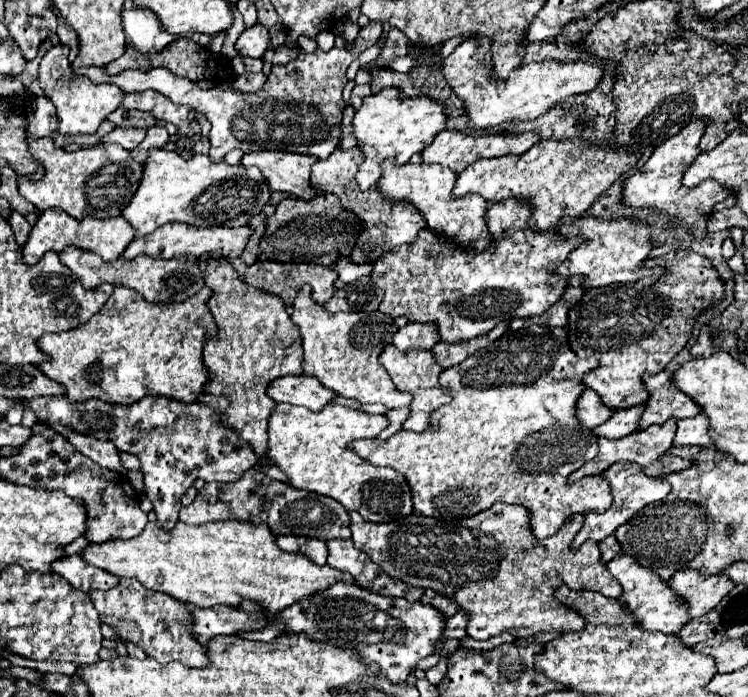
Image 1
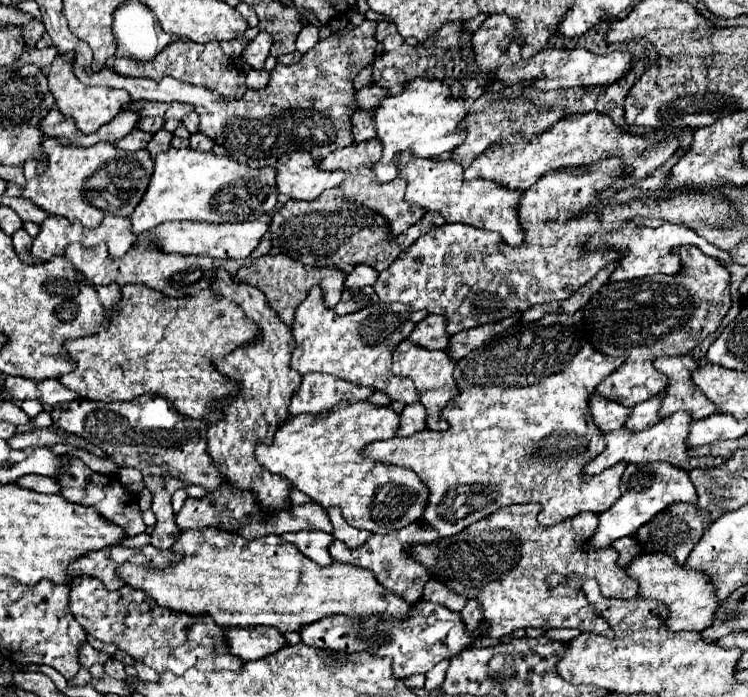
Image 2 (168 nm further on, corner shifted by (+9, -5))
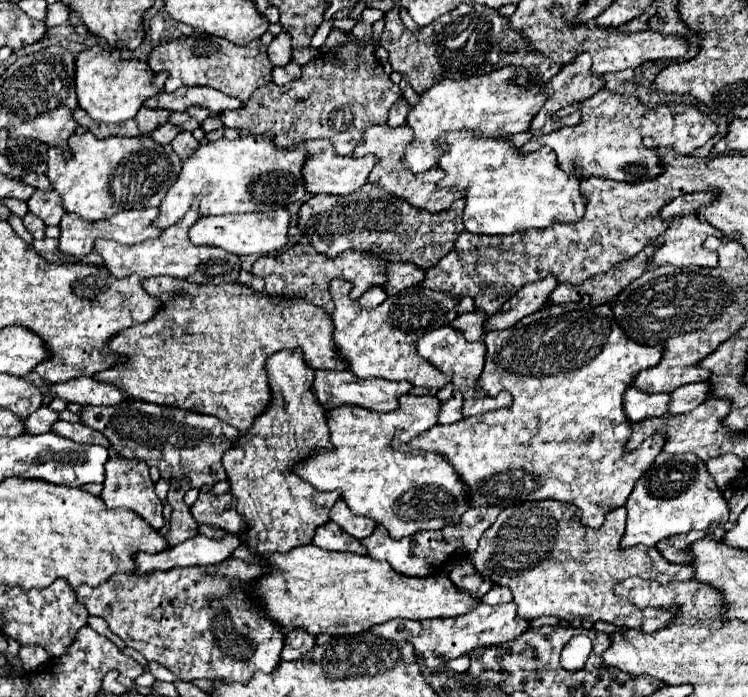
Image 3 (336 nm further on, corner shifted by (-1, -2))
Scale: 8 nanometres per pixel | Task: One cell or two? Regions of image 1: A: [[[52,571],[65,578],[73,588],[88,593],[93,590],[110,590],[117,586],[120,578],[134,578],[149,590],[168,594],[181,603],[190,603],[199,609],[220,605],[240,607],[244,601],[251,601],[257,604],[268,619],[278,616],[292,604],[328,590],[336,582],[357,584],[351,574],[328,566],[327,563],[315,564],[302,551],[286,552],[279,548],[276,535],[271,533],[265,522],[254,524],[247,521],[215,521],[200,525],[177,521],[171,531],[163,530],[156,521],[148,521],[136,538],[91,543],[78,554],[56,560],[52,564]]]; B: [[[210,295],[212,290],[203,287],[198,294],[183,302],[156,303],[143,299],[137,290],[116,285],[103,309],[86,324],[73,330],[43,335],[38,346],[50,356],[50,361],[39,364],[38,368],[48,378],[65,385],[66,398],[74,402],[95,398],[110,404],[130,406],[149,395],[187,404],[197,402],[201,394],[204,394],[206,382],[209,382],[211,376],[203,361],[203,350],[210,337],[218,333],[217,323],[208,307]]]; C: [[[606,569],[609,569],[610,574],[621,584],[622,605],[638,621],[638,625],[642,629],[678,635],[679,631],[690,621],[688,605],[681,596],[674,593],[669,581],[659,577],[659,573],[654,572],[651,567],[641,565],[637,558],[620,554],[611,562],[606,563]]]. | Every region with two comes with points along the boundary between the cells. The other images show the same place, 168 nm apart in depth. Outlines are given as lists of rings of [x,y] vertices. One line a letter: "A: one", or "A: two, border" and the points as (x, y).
A: two, border (80, 552), (87, 562), (113, 573), (119, 579)
B: one
C: one

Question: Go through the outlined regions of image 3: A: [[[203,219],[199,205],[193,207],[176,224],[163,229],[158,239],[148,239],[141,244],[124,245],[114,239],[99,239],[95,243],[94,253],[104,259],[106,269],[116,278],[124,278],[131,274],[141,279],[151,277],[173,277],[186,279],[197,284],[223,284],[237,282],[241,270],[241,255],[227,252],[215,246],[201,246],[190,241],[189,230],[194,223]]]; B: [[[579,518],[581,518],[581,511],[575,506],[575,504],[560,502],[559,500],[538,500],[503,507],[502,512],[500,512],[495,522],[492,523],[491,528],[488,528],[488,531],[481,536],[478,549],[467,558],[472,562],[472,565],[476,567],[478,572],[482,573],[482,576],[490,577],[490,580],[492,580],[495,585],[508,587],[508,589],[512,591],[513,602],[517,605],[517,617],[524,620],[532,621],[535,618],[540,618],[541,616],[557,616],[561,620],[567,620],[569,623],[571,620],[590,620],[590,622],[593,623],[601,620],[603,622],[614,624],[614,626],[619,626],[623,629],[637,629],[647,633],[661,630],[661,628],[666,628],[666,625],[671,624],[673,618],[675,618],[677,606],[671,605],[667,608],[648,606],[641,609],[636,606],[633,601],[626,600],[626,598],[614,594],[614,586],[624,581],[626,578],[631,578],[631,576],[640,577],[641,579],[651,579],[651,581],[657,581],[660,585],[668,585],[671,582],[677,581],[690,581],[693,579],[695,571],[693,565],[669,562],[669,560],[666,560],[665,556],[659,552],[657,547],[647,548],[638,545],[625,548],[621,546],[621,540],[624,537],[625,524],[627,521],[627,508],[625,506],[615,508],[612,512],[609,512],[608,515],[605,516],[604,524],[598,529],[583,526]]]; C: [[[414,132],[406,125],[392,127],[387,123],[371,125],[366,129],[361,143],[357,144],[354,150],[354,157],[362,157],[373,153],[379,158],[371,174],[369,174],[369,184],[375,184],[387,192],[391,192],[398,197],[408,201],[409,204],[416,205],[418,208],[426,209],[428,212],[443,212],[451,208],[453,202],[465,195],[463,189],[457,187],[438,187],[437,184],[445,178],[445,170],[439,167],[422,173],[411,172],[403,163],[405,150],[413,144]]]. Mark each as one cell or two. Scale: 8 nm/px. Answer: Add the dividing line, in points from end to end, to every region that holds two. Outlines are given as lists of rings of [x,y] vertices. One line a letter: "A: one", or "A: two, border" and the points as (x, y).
A: one
B: one
C: one

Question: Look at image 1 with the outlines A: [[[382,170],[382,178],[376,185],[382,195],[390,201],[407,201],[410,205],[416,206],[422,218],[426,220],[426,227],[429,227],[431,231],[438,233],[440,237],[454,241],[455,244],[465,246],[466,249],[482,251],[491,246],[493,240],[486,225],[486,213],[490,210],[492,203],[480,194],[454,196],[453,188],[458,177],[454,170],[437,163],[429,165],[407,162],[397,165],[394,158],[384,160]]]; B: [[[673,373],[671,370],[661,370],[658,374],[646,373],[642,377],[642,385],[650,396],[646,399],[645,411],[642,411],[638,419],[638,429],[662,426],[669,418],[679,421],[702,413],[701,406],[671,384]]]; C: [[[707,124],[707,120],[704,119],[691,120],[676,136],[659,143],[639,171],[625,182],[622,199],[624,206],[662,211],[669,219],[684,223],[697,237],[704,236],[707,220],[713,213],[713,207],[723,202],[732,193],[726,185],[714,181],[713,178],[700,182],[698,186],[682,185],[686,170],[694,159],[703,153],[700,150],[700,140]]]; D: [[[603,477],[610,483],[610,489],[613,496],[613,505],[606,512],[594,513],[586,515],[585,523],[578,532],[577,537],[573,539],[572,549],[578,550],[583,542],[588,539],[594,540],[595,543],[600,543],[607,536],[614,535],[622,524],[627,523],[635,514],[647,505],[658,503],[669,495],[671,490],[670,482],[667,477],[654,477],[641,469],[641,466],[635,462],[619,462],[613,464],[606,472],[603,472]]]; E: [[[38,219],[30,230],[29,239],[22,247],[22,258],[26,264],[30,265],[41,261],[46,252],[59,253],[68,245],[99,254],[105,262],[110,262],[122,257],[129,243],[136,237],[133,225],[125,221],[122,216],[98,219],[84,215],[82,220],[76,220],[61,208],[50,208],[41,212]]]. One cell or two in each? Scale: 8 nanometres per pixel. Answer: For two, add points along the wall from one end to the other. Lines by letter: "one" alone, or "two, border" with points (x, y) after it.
A: one
B: one
C: one
D: one
E: one

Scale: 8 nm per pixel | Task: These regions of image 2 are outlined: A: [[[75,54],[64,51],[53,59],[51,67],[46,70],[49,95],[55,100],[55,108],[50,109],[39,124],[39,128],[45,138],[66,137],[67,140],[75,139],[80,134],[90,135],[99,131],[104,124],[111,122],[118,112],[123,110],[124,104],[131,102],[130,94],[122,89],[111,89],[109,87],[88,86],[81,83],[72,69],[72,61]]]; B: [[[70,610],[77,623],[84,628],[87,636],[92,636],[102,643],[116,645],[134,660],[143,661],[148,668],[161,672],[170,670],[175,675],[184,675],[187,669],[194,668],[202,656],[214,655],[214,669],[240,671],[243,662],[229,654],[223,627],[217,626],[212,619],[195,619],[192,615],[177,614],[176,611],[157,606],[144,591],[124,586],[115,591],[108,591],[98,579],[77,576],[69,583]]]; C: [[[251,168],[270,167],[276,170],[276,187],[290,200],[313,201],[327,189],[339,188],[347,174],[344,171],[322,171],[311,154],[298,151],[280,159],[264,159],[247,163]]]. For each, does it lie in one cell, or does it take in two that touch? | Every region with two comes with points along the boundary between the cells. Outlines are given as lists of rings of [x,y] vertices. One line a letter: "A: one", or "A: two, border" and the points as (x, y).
A: two, border (57, 107), (63, 116), (72, 120), (81, 133)
B: one
C: one

